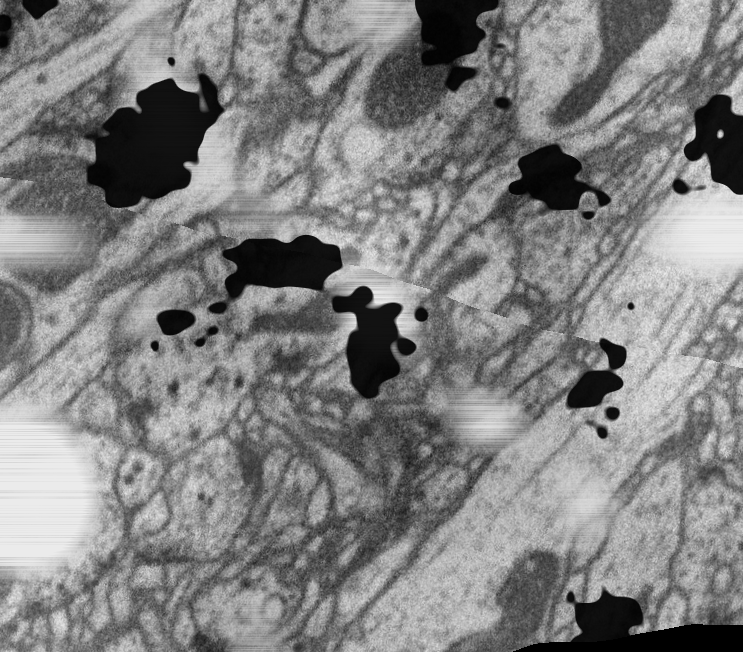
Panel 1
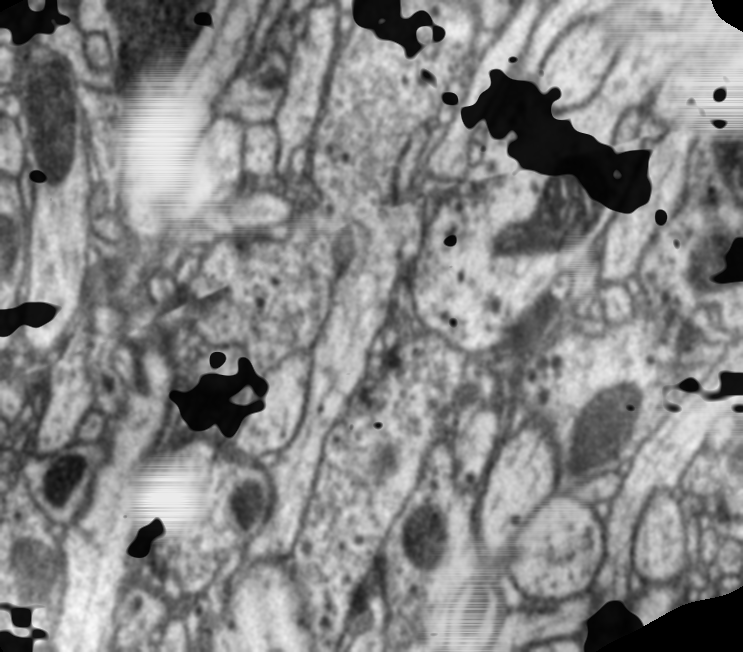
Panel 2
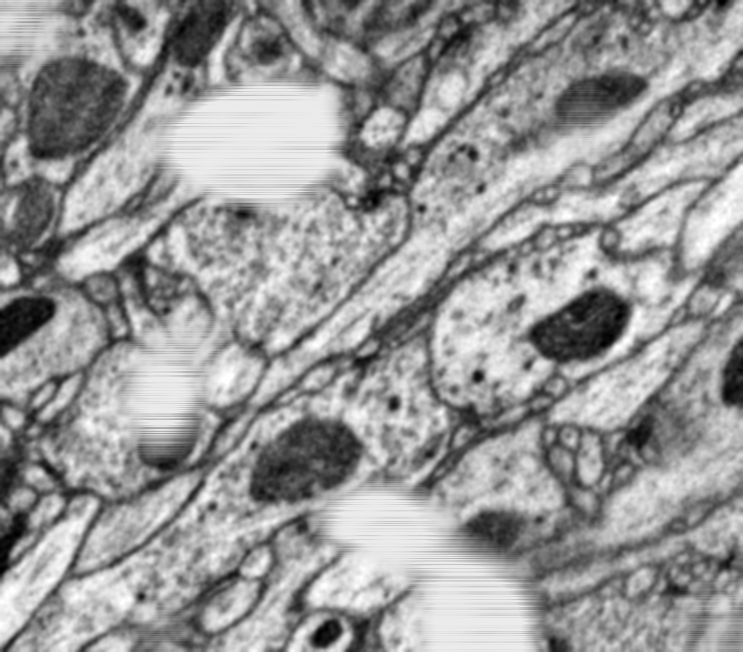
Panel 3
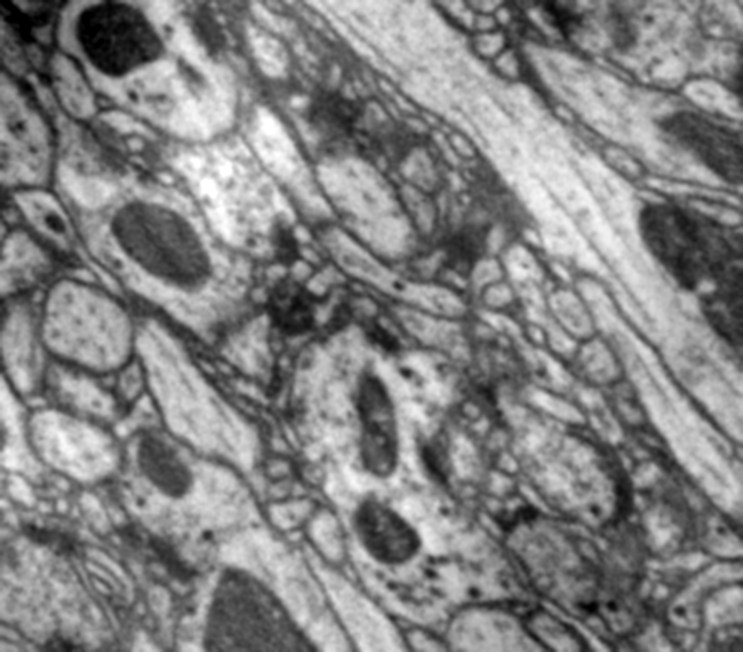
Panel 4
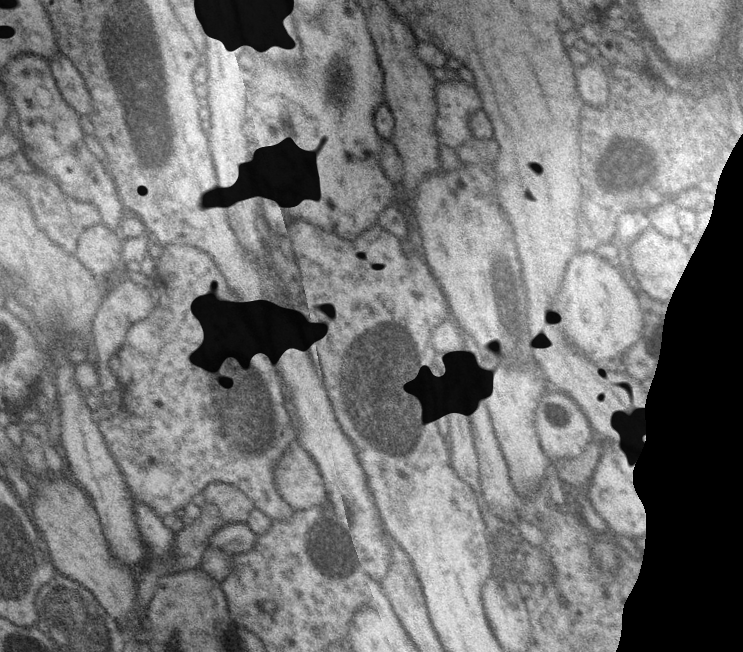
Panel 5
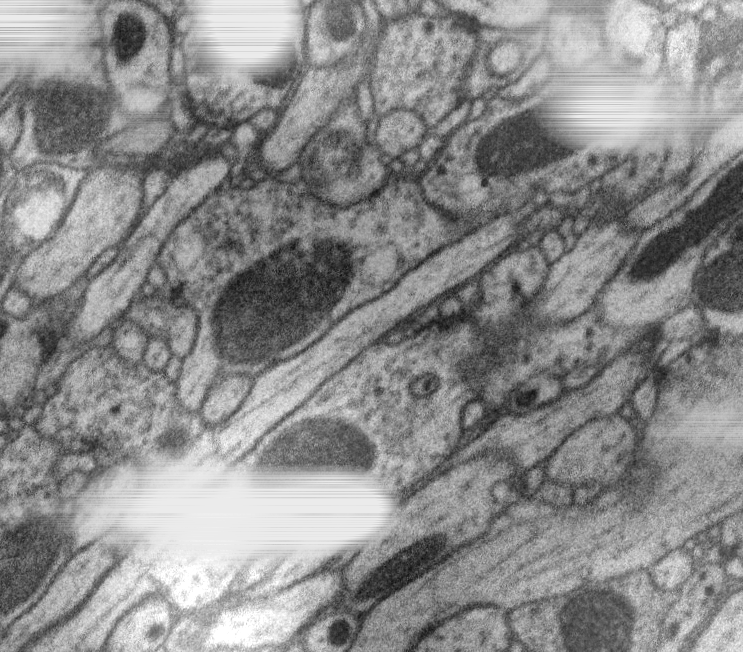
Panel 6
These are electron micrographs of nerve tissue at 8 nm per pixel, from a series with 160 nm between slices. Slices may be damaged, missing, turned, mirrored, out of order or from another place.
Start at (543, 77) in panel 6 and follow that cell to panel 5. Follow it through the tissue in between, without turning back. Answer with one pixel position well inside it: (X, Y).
(72, 85)

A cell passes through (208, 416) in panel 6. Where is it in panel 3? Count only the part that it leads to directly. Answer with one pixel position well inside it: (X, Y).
(230, 377)

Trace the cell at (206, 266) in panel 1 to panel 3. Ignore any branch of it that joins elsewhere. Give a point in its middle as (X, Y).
(590, 458)

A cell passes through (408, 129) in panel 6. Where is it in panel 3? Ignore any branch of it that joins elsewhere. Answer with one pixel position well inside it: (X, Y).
(383, 128)

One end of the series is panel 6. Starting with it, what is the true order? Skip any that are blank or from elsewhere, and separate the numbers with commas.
6, 5, 3, 2, 4, 1

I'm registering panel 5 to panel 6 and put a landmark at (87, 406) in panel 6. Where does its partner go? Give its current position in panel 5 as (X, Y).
(277, 619)

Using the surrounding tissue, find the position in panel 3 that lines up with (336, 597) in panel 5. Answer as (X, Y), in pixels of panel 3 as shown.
(125, 456)

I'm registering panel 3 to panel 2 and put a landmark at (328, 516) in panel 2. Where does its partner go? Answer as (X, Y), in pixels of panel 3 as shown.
(232, 483)

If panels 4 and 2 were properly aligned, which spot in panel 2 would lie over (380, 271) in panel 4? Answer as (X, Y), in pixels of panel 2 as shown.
(347, 324)

